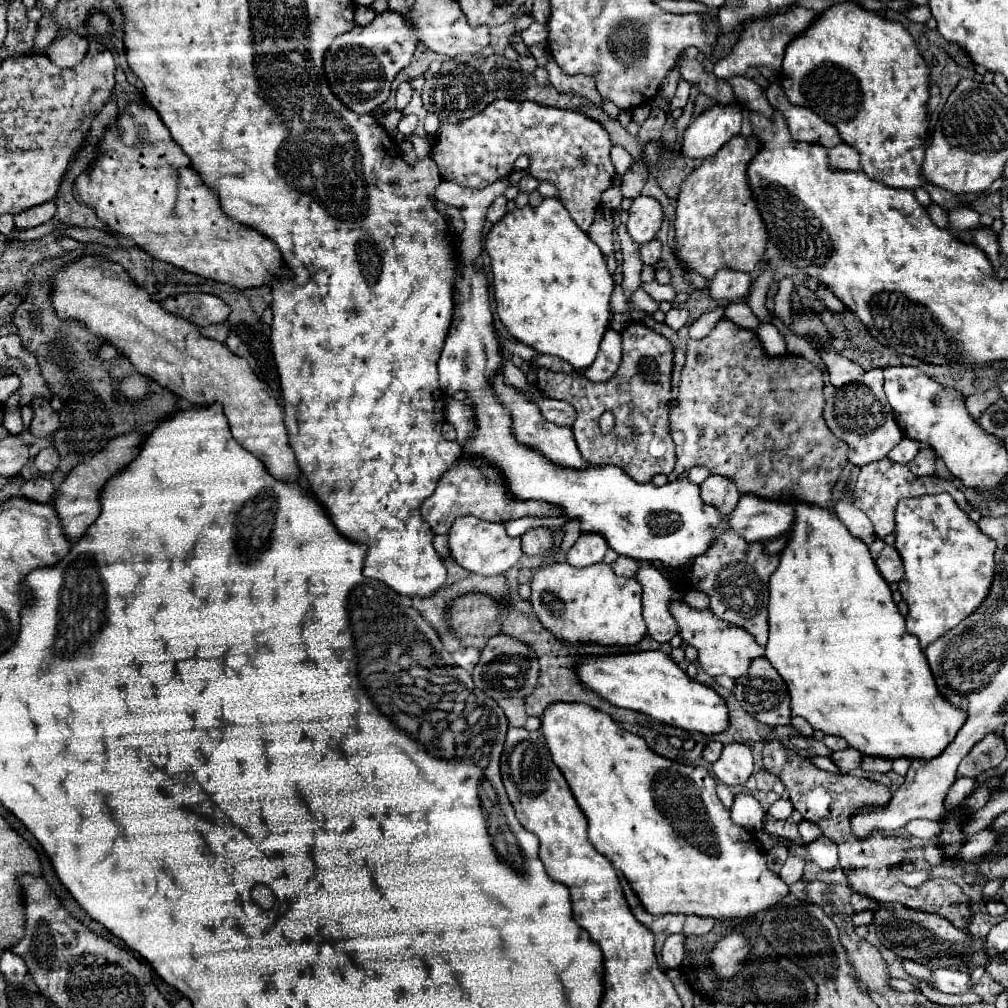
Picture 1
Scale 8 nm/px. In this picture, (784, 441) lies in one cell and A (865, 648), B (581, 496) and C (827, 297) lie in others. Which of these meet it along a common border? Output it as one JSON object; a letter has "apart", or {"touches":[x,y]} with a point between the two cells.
{"A":{"touches":[811,503]},"B":{"touches":[767,498]},"C":"apart"}

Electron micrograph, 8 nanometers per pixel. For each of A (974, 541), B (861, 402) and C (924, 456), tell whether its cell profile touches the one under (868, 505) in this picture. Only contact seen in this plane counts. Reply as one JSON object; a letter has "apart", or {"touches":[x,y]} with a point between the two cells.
{"A":{"touches":[919,496]},"B":{"touches":[873,461]},"C":{"touches":[917,474]}}

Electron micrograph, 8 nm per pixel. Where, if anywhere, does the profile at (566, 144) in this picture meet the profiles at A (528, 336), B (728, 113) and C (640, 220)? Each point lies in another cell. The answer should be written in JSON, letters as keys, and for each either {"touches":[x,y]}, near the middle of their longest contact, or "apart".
{"A":{"touches":[570,216]},"B":"apart","C":"apart"}

